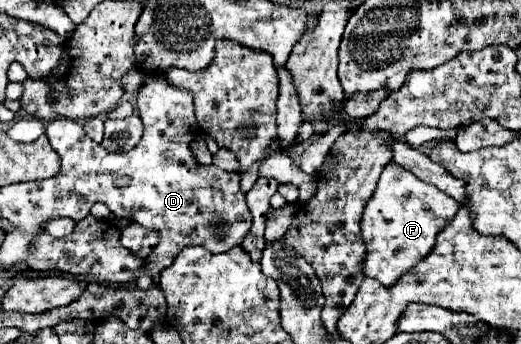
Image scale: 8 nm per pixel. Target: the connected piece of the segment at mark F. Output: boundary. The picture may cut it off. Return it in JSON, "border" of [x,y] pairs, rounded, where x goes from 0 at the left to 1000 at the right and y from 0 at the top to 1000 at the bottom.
{"border":[[[747,471],[731,500],[727,535],[693,634],[693,674],[704,715],[701,802],[727,814],[735,831],[762,826],[774,797],[831,727],[839,680],[866,651],[877,610],[881,593],[839,541],[820,535],[766,477]]]}

